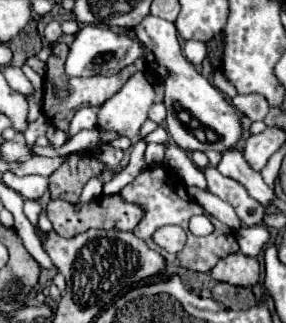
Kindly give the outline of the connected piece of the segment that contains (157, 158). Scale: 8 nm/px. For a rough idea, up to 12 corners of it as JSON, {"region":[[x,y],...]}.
{"region":[[148,143],[146,163],[150,167],[162,165],[164,143]]}

